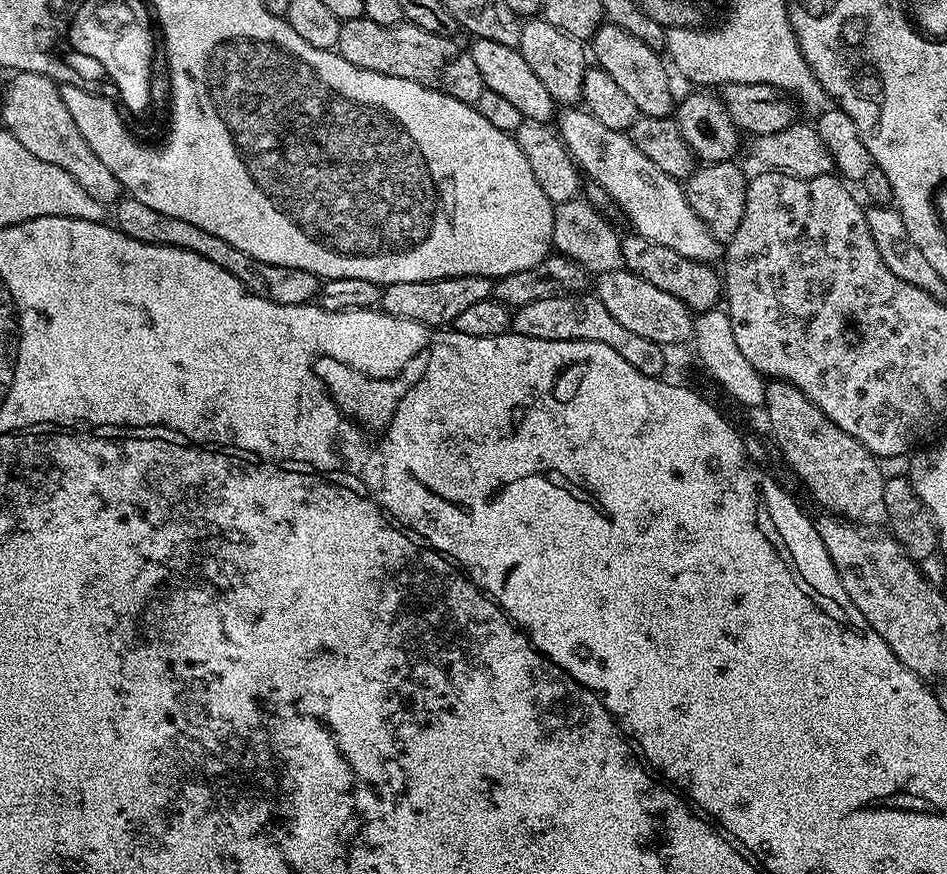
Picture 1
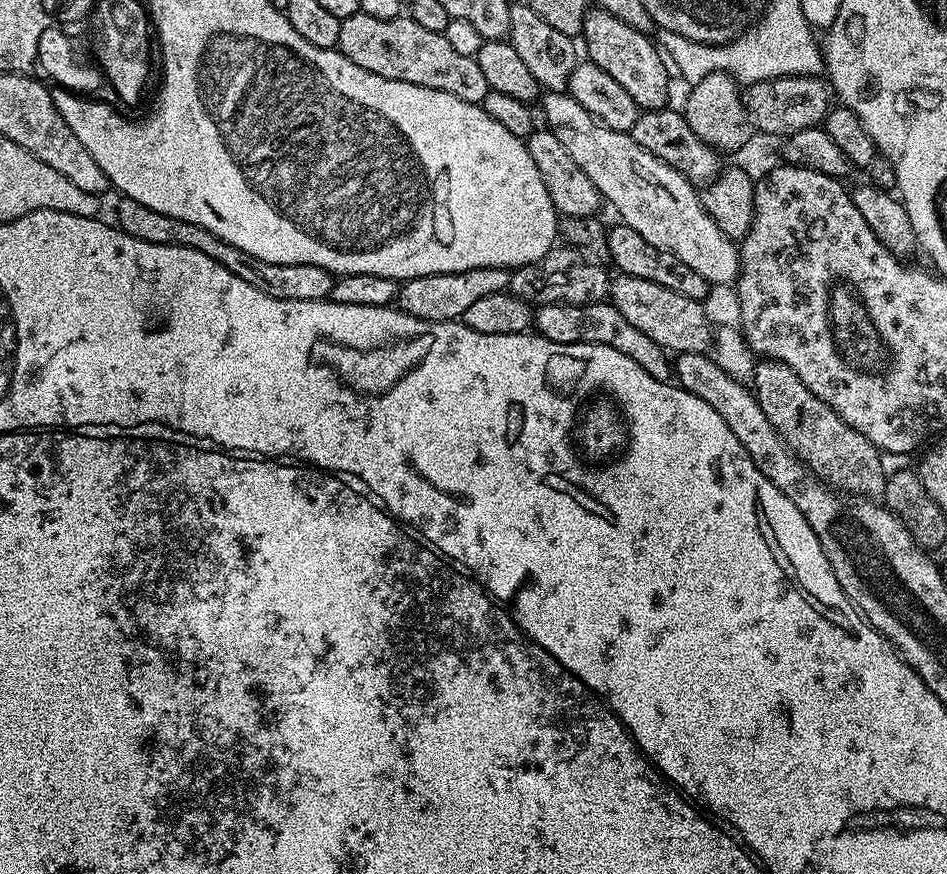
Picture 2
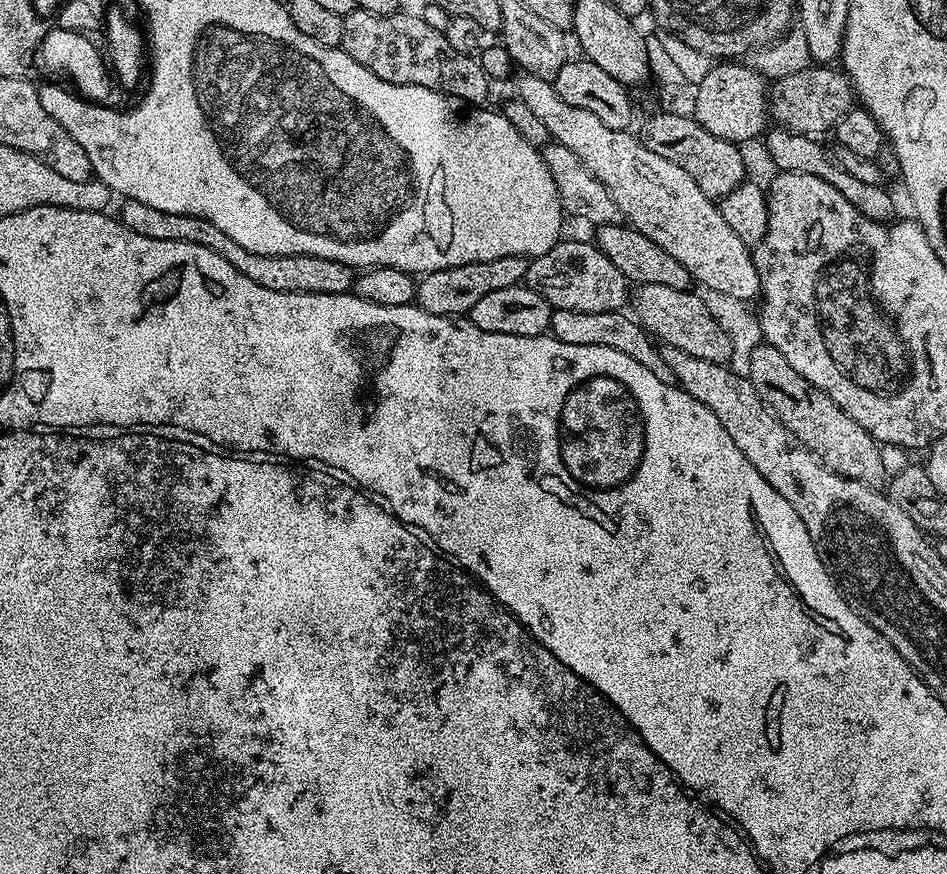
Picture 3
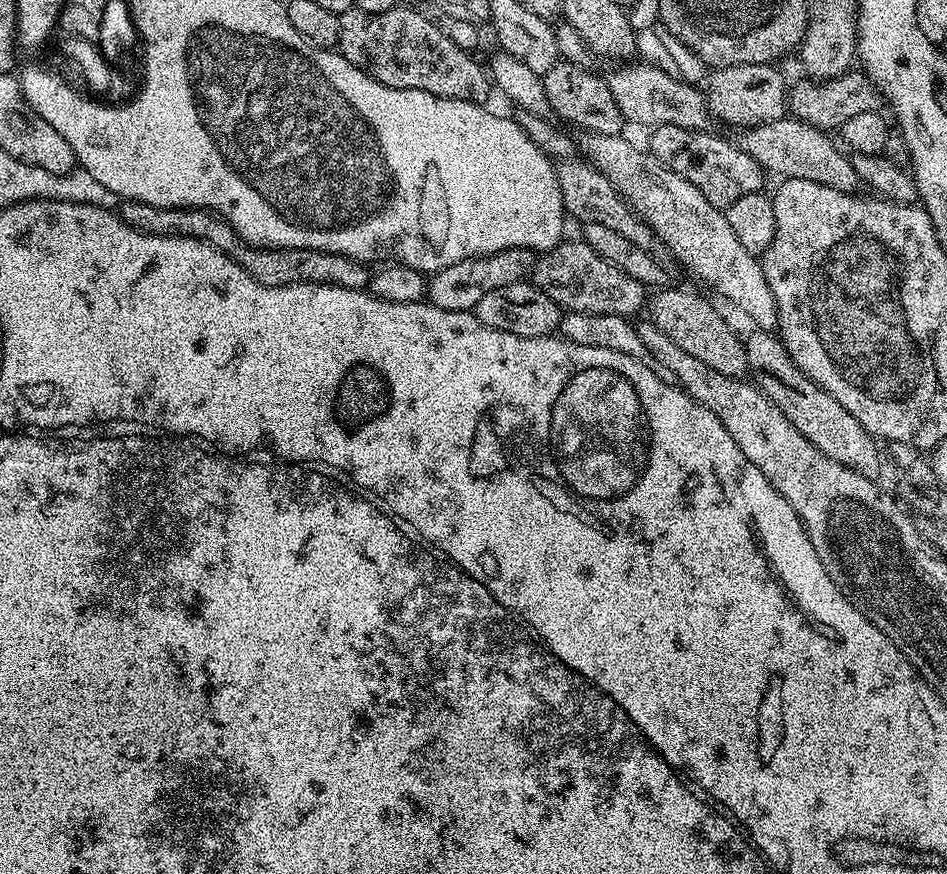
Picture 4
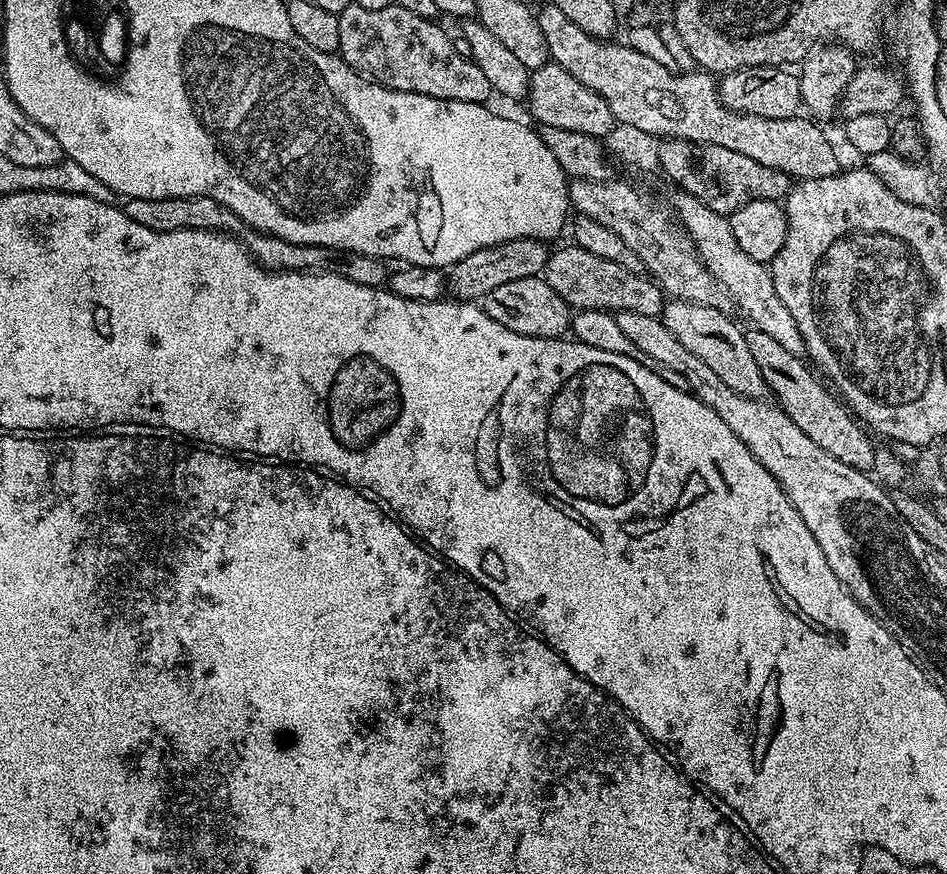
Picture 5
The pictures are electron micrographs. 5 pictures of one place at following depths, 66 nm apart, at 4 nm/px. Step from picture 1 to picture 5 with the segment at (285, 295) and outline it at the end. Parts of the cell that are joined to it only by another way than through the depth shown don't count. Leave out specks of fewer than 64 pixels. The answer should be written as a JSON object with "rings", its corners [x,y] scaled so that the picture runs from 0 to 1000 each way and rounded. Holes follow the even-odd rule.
{"rings":[[[193,224],[192,227],[141,227],[132,228],[129,233],[133,249],[137,254],[146,254],[146,259],[154,259],[154,263],[178,265],[180,263],[213,263],[233,265],[235,270],[247,272],[265,291],[270,300],[285,311],[347,311],[361,318],[370,318],[378,323],[378,327],[400,330],[409,322],[412,307],[400,293],[362,288],[356,284],[332,281],[331,279],[312,279],[302,277],[302,272],[286,270],[280,265],[268,263],[243,236],[234,236],[234,231],[226,231],[221,224]]]}

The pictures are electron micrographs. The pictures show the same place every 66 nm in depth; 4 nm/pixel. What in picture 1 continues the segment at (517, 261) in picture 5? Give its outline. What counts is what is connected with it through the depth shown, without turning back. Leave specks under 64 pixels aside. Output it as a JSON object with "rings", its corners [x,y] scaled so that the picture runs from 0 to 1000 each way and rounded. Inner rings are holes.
{"rings":[[[472,316],[466,320],[446,323],[416,323],[404,326],[401,335],[400,356],[416,364],[429,364],[433,368],[448,371],[451,375],[476,373],[479,364],[496,350],[516,342],[521,322],[514,316]]]}

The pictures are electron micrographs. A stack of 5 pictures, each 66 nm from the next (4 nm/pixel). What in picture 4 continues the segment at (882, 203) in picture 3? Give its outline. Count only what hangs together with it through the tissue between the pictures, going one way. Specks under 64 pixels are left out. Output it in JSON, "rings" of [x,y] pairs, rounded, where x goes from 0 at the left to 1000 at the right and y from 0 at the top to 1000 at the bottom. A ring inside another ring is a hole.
{"rings":[[[829,135],[797,142],[794,146],[785,148],[780,156],[781,169],[791,174],[808,198],[815,200],[816,197],[819,204],[851,204],[855,208],[884,215],[886,220],[903,221],[909,214],[908,204],[899,190],[898,177],[883,170],[882,162],[874,157],[878,154],[871,148],[855,144],[850,137]]]}

